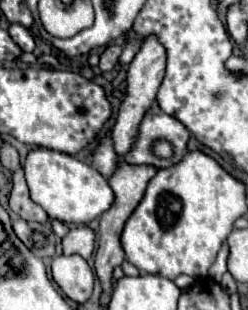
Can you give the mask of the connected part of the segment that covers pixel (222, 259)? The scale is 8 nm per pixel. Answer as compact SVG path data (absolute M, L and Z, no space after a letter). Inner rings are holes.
M225 240L219 254L217 254L215 264L209 268L209 278L213 278L215 282L221 282L221 276L227 272L227 254L229 254L229 246L227 246L227 240Z

